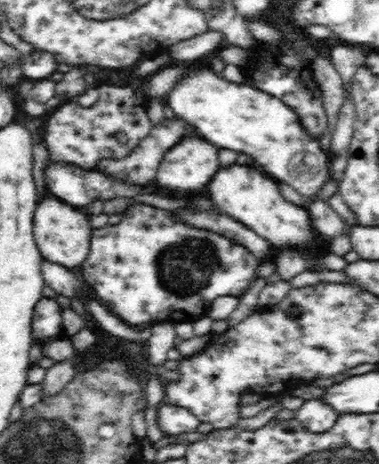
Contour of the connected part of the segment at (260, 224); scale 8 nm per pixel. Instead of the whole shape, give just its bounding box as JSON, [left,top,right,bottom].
[206,163,317,252]

